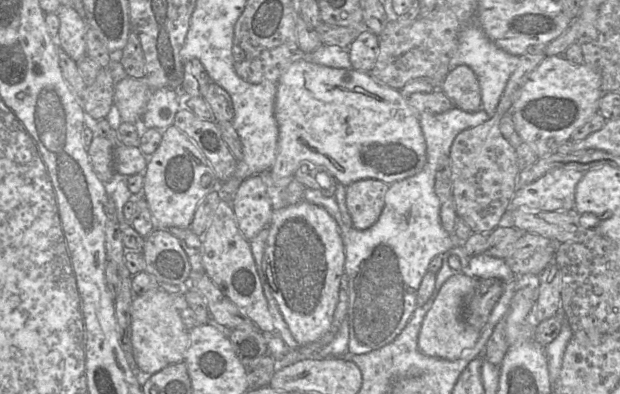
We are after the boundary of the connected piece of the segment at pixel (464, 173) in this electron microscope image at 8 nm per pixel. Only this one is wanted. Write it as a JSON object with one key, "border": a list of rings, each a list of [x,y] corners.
{"border":[[[533,47],[519,56],[519,63],[505,85],[494,115],[481,125],[461,131],[451,145],[452,199],[457,217],[467,224],[472,233],[489,234],[498,227],[516,191],[520,172],[516,153],[503,138],[499,123],[517,99],[530,73],[546,57],[544,48]]]}

